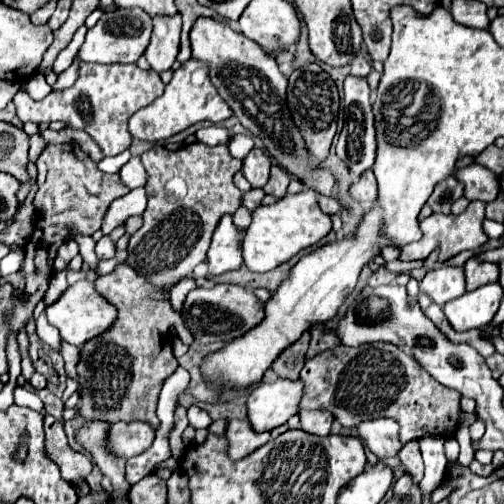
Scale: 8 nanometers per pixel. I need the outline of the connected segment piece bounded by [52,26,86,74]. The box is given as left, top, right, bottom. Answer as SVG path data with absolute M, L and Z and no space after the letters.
M80 26L78 30L76 30L76 34L74 34L74 38L72 38L72 42L58 54L58 58L56 58L56 62L52 64L52 70L54 70L54 74L62 74L72 62L74 62L74 58L76 58L76 54L78 54L78 48L82 46L82 42L84 42L84 36L86 36L86 26Z

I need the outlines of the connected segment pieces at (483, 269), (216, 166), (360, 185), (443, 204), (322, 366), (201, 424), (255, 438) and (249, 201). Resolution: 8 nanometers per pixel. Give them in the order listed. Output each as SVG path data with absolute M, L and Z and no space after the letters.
M470 258L464 264L464 272L466 272L466 290L476 290L484 284L490 282L498 282L500 278L500 268L494 262L486 262L486 260L478 260L478 258Z
M200 142L182 146L180 150L166 150L162 146L154 146L148 152L142 154L142 164L148 172L148 184L146 184L146 194L148 194L148 208L144 210L144 226L132 234L130 244L128 244L128 264L138 270L144 268L144 264L150 264L154 270L148 280L160 288L168 290L172 284L176 284L180 278L188 276L194 266L206 260L206 252L210 246L212 232L220 218L224 214L232 214L240 206L240 196L242 192L234 186L232 176L242 168L242 160L236 160L228 152L228 144L218 144L218 146L206 146Z
M366 170L360 180L350 188L350 194L360 202L360 204L372 204L378 196L376 192L376 178L372 170Z
M448 176L446 180L438 182L438 186L434 188L432 196L428 198L428 206L434 212L442 212L442 214L450 214L450 206L454 200L458 200L464 192L464 186L456 180L456 176Z
M378 342L374 344L362 344L356 348L340 346L340 372L338 372L338 352L326 350L310 360L306 360L300 380L304 382L304 396L300 402L300 408L306 410L330 410L334 418L348 430L356 428L360 422L374 420L374 418L392 418L400 424L400 440L402 444L408 444L410 440L420 440L424 436L450 436L452 430L460 422L460 394L438 384L418 362L416 358L410 358L394 344Z
M188 408L188 420L190 420L190 426L196 428L196 430L198 428L208 428L212 424L212 418L200 408Z
M230 420L226 436L230 440L230 458L232 460L240 460L248 454L252 454L254 450L258 450L260 446L264 446L270 440L270 432L266 434L258 434L252 430L250 422L244 420Z
M252 189L243 194L241 205L245 206L250 211L254 211L260 205L265 195L262 189Z

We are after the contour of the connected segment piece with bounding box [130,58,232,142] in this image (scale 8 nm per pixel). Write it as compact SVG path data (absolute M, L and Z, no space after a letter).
M190 58L174 72L172 80L166 84L164 94L160 98L156 98L150 106L138 110L130 118L130 134L138 140L158 142L158 140L166 140L166 138L186 130L188 126L192 126L196 122L204 122L204 120L222 122L230 116L232 116L230 106L226 106L226 102L222 102L222 98L218 96L218 92L214 90L212 82L206 74L206 62Z

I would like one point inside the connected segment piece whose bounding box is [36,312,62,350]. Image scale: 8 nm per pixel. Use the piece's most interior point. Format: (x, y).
(49, 334)

